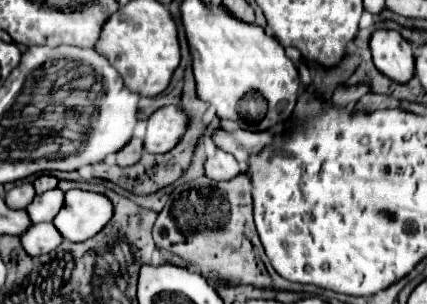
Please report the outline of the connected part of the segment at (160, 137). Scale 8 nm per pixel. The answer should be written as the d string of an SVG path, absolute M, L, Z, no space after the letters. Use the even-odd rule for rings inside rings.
M162 106L148 118L144 150L150 154L164 154L172 150L184 132L186 114L180 106Z

